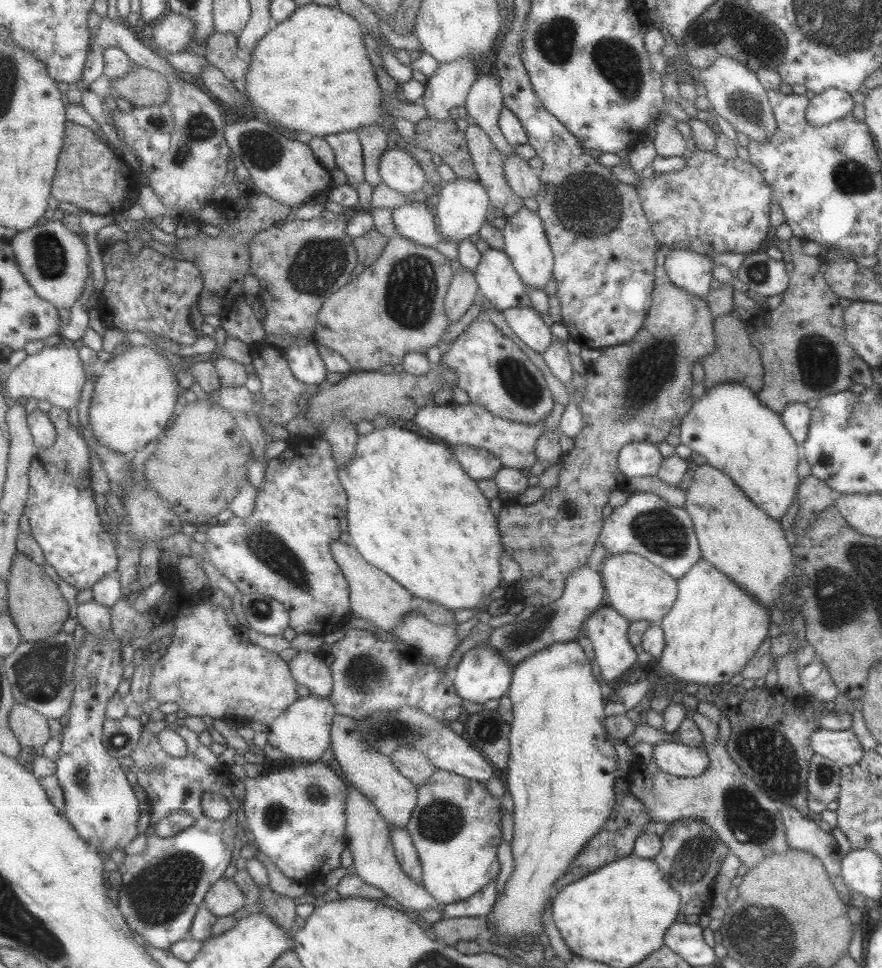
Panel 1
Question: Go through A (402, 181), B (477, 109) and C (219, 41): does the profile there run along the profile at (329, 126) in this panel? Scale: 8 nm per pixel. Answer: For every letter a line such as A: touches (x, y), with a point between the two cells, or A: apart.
A: touches (412, 159)
B: apart
C: touches (244, 80)

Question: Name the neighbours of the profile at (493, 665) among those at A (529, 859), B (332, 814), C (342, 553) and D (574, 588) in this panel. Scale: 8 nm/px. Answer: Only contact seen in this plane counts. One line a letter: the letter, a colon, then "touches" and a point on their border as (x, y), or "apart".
A: touches (509, 682)
B: apart
C: apart
D: touches (497, 653)

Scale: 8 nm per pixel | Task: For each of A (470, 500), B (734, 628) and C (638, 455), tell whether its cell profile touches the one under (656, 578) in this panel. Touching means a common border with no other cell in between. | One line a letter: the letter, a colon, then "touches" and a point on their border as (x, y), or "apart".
A: apart
B: touches (672, 603)
C: apart

